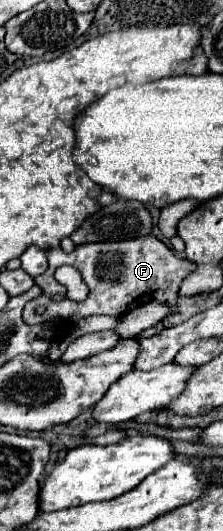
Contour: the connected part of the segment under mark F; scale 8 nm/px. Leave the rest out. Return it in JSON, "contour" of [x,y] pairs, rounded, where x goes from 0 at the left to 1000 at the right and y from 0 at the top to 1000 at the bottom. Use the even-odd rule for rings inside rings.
{"contour":[[[691,441],[637,444],[637,448],[592,448],[592,452],[538,452],[538,456],[430,456],[430,460],[368,460],[341,463],[323,475],[287,475],[269,463],[224,467],[224,501],[215,508],[152,524],[161,539],[188,542],[188,557],[233,561],[242,554],[296,554],[296,542],[242,527],[242,508],[278,497],[314,497],[341,508],[359,508],[377,531],[404,539],[404,554],[377,569],[323,569],[323,565],[278,565],[278,569],[233,569],[233,565],[135,565],[108,576],[99,603],[117,610],[188,610],[233,599],[314,599],[314,606],[413,595],[413,591],[484,591],[484,595],[547,595],[574,584],[717,565],[753,569],[771,576],[762,591],[798,588],[789,576],[789,554],[798,554],[798,535],[870,508],[870,497],[852,490],[807,486],[789,475],[771,475],[726,452],[709,452]],[[197,573],[206,588],[188,595],[161,591],[161,576]]]}

